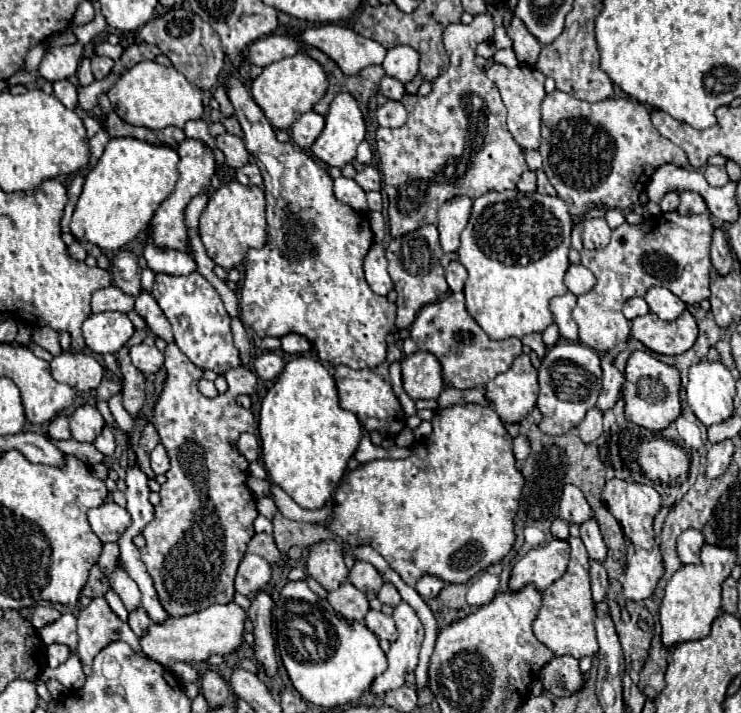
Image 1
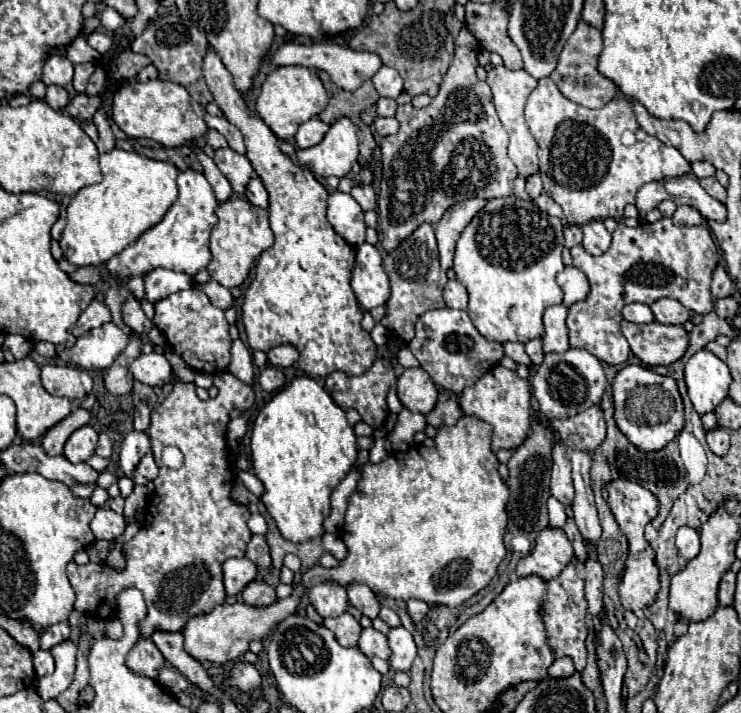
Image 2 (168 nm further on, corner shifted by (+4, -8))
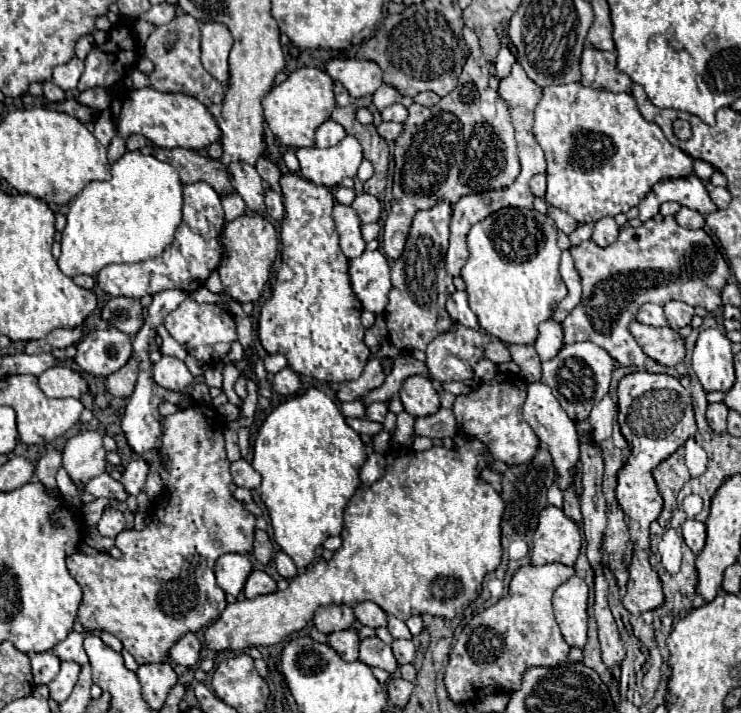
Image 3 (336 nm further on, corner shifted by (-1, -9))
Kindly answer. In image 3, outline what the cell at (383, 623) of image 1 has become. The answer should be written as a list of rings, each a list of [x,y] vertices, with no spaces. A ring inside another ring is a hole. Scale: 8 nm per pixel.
[[[370,637],[360,643],[360,661],[368,667],[380,667],[388,673],[394,673],[398,669],[390,645],[382,643],[378,637]]]

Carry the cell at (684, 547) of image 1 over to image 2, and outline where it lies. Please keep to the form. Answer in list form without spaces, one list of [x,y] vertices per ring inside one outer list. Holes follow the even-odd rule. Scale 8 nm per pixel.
[[[689,526],[679,528],[677,530],[677,550],[679,550],[679,556],[683,556],[687,562],[693,560],[699,554],[699,532]]]

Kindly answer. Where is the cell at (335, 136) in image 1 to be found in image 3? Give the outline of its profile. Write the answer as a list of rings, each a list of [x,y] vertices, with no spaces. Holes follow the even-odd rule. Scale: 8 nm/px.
[[[344,137],[338,145],[322,149],[322,151],[308,151],[308,149],[296,149],[296,157],[300,161],[300,175],[316,185],[324,187],[336,187],[342,183],[344,177],[356,177],[358,165],[362,161],[362,147],[356,137]]]

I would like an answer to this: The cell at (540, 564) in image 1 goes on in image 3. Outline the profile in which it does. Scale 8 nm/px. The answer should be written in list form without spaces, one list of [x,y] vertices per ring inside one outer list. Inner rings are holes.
[[[546,505],[540,511],[540,521],[532,537],[532,565],[546,565],[554,561],[574,565],[580,545],[582,537],[578,525],[566,517],[560,507]]]

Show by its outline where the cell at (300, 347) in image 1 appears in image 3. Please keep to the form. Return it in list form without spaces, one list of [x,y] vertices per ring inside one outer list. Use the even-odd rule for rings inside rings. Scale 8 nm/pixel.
[[[268,355],[268,357],[264,359],[264,367],[266,367],[268,373],[278,373],[278,371],[282,371],[286,365],[288,365],[288,361],[286,361],[284,355]]]

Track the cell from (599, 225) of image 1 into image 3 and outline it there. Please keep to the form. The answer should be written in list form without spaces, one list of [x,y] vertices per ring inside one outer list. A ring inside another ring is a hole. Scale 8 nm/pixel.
[[[602,217],[594,223],[594,231],[592,231],[592,239],[600,245],[600,247],[606,247],[610,243],[616,241],[618,237],[618,231],[620,227],[616,225],[614,217]]]

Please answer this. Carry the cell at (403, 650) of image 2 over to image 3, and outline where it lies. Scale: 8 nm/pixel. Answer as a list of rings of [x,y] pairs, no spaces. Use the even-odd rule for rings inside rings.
[[[396,639],[392,643],[392,653],[396,657],[396,661],[400,665],[404,663],[412,663],[414,657],[416,657],[416,649],[414,649],[414,643],[412,641],[404,641],[404,639]]]

